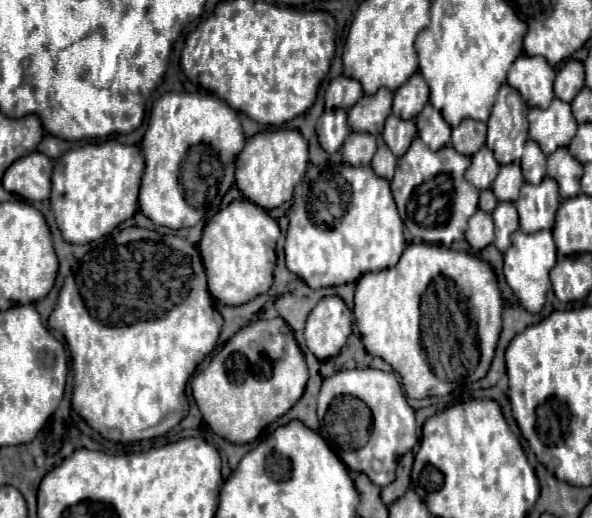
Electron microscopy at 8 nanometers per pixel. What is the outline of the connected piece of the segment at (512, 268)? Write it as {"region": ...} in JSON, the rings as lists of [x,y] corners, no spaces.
{"region":[[[514,231],[512,245],[504,253],[504,275],[512,291],[516,293],[520,305],[524,305],[528,311],[538,313],[546,301],[546,291],[550,289],[550,269],[556,263],[556,245],[552,241],[552,231],[538,231],[538,233],[524,233]]]}

